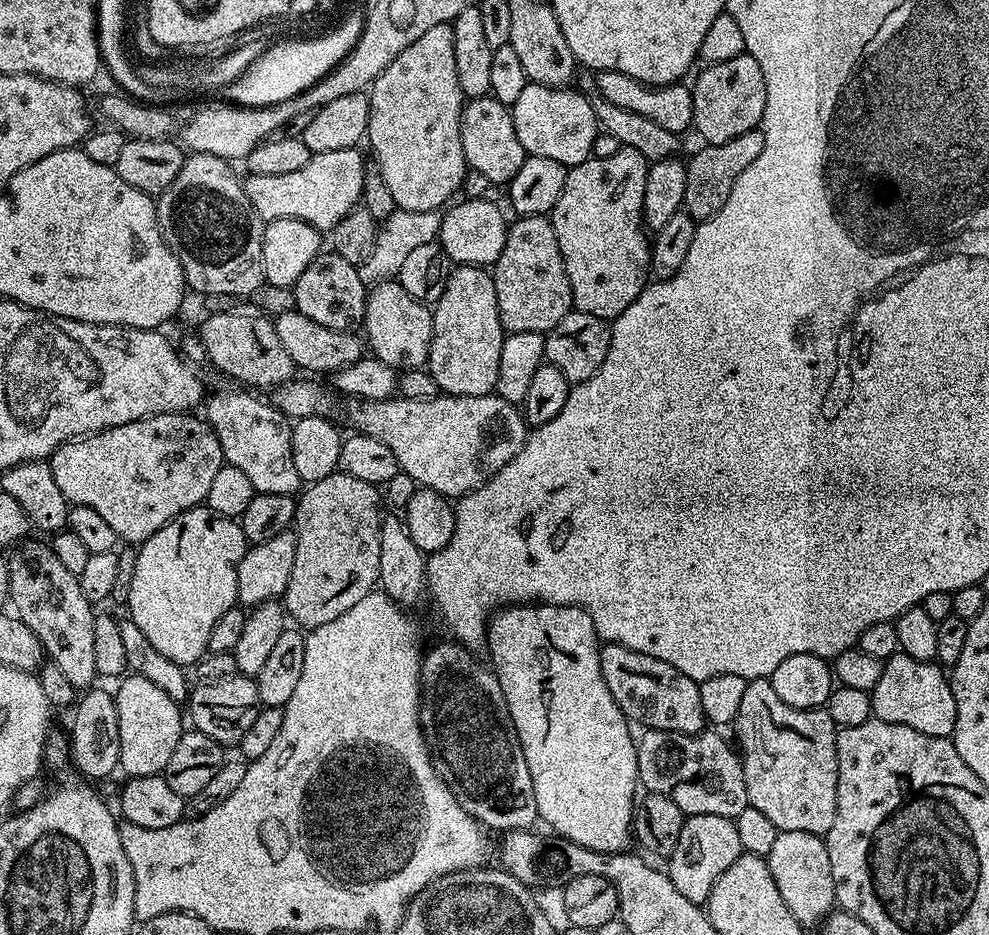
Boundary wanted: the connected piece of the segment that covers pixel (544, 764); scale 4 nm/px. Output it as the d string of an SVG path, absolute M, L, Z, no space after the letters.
M525 602L499 609L488 622L486 652L492 655L490 667L496 673L498 686L502 686L502 694L506 694L506 706L510 710L514 730L520 739L522 754L526 754L526 766L530 766L537 817L541 821L545 820L552 827L549 829L555 835L563 836L564 839L574 842L578 846L586 846L590 850L611 854L625 851L629 847L630 837L634 832L634 805L638 799L638 762L636 761L636 740L634 732L632 736L631 730L633 731L633 729L630 727L630 721L618 706L618 702L614 702L614 698L606 686L606 678L602 678L600 650L601 645L598 643L596 635L596 621L589 620L587 612L583 611L578 604Z

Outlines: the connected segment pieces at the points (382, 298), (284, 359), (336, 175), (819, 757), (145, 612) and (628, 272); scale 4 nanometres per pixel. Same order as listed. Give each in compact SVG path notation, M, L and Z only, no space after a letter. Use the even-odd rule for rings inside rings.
M395 279L371 285L367 289L366 295L368 301L364 307L362 332L366 337L366 344L371 355L386 362L386 366L397 370L424 368L428 363L428 355L432 349L432 308L420 300L415 300L410 294L406 294L406 290L402 290L402 286Z
M221 310L212 315L205 315L205 320L198 329L200 345L204 347L206 360L218 371L225 372L230 379L237 380L240 383L237 385L247 386L252 390L275 390L287 380L293 379L294 365L290 354L286 354L278 338L275 323L267 315L252 312Z
M359 147L346 150L326 150L312 155L306 166L291 174L248 174L243 177L244 193L260 219L298 218L321 230L334 229L364 195L366 161Z
M771 679L749 680L746 686L746 695L742 698L741 704L738 705L738 714L734 721L735 728L737 740L735 743L738 745L738 755L744 762L744 777L746 778L746 794L748 795L749 805L754 810L766 814L766 818L770 818L770 822L774 822L774 826L781 832L802 830L806 834L814 834L818 837L823 837L827 834L830 826L834 826L836 795L838 794L838 754L836 753L836 734L838 729L835 722L830 718L828 711L824 708L795 708L794 706L786 706L786 702L782 702L782 698L778 698L778 694L774 694L774 686Z
M207 506L178 514L139 545L127 615L171 662L195 665L208 652L214 622L237 603L238 562L245 551L244 535L233 517L220 516Z
M622 146L616 154L609 157L600 158L592 156L581 162L581 164L574 164L568 168L566 186L562 190L558 202L552 207L550 219L554 226L554 238L558 238L558 250L562 250L562 262L566 266L566 278L570 278L572 306L577 312L594 314L594 318L602 318L603 320L611 322L615 320L618 314L622 314L622 310L626 310L626 306L630 306L630 302L634 302L634 298L638 298L638 294L644 289L645 284L649 283L650 236L646 231L644 222L644 191L646 190L646 178L648 177L649 163L649 160L647 160L645 156L638 154L638 150Z

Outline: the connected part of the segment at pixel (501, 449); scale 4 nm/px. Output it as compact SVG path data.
M441 394L429 400L362 400L352 398L348 403L348 420L353 429L359 430L378 442L386 442L398 458L401 473L413 480L413 485L429 488L449 498L459 498L482 486L506 462L510 462L520 453L526 439L526 421L521 409L506 402L502 397L489 394L486 396L449 396Z

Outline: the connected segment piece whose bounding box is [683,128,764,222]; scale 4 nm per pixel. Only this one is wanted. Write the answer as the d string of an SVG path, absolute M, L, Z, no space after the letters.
M760 128L750 130L746 134L738 134L738 138L730 138L730 142L700 146L687 161L686 194L683 211L697 222L707 222L722 206L726 206L726 198L730 198L730 190L734 190L734 182L738 182L738 174L748 171L757 158L764 154L764 133Z

